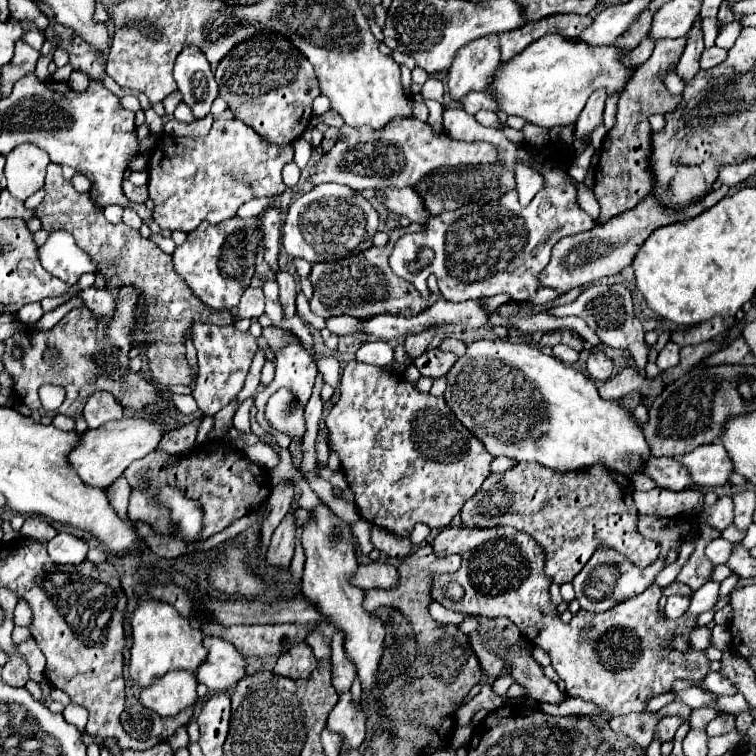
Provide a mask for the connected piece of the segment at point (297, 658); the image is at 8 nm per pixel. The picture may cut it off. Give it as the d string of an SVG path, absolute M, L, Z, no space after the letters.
M306 642L292 644L280 658L274 668L274 674L288 678L308 678L316 666L316 658L312 648Z

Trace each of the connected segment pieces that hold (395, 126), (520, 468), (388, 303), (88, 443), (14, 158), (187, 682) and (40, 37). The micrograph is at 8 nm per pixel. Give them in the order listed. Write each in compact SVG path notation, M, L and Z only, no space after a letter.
M394 118L388 126L372 130L370 126L342 126L334 148L310 168L310 182L314 186L324 182L348 184L362 192L378 186L414 186L422 174L440 166L458 164L490 164L496 160L496 148L486 142L458 142L446 132L436 134L430 124L414 118Z
M520 462L516 468L504 474L490 474L478 494L474 494L474 498L470 498L470 502L462 506L462 524L470 528L514 526L516 530L530 534L546 550L546 574L556 584L572 582L598 546L606 546L624 554L638 568L652 564L660 554L660 546L652 540L642 538L642 534L638 532L638 510L634 510L630 478L604 466L558 474L538 462Z
M411 223L409 227L397 227L389 233L389 241L382 248L368 248L360 254L336 260L336 262L316 262L312 264L312 272L310 272L310 282L314 286L314 298L310 300L312 312L316 316L354 316L354 318L370 318L370 316L378 316L378 314L394 314L394 316L414 316L420 314L422 310L426 310L432 302L440 298L438 292L437 279L429 278L428 287L430 290L430 298L422 298L418 294L418 290L414 290L414 286L410 286L410 282L398 278L390 266L388 266L388 256L394 248L394 244L405 233L421 232L424 226L418 223Z
M142 418L114 420L96 430L86 430L80 436L78 444L74 446L74 450L68 454L68 462L86 486L108 488L116 478L122 476L122 472L134 460L140 460L146 454L150 454L158 446L160 438L162 438L162 426L158 422L148 422Z
M30 144L16 146L6 156L4 168L8 180L6 190L18 200L26 200L44 186L48 164L50 164L48 154L44 150L38 150L38 146Z
M170 670L164 676L154 678L150 686L142 688L140 702L160 716L176 716L196 702L196 686L198 680L194 672Z
M28 30L28 32L22 36L22 40L24 40L26 44L30 44L32 48L40 50L40 48L42 48L42 44L46 42L46 34L44 34L44 32L40 32L40 30Z

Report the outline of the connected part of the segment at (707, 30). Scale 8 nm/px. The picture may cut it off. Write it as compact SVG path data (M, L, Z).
M708 18L708 20L702 20L702 30L704 30L704 44L706 48L710 48L718 36L718 28L720 28L720 22L716 18Z

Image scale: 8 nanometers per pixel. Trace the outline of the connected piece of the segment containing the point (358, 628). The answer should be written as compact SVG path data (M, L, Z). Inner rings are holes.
M322 504L310 512L310 520L304 524L302 546L306 554L302 594L310 598L310 602L314 602L322 610L322 614L330 616L330 624L334 624L338 630L346 634L346 644L344 644L346 652L352 658L352 662L356 662L362 688L368 690L376 682L376 668L382 656L382 644L386 632L382 622L362 608L364 590L358 590L348 584L350 574L354 574L354 570L358 568L352 530L326 504Z

